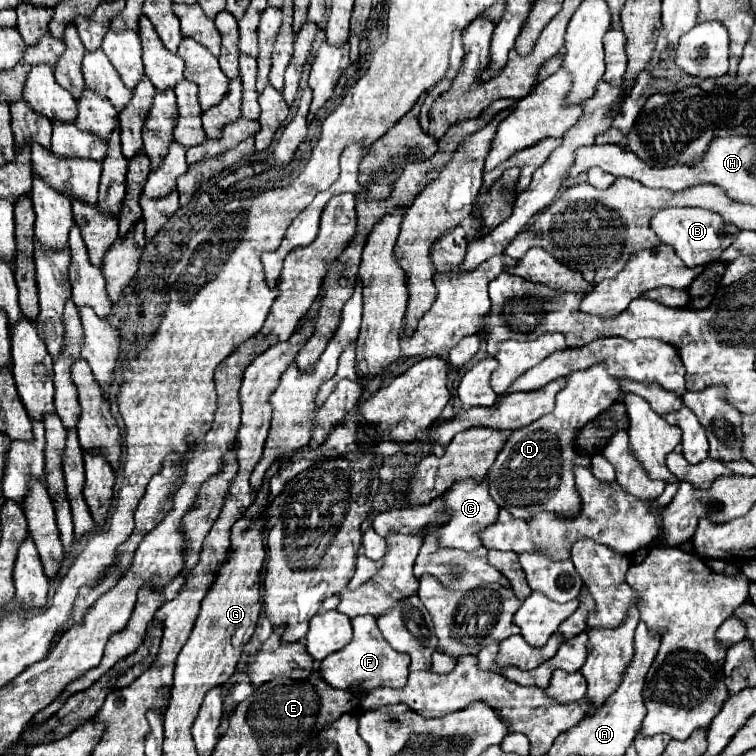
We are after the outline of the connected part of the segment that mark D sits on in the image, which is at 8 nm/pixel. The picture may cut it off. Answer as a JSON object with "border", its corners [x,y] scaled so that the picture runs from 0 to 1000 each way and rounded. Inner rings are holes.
{"border":[[[799,483],[759,491],[757,499],[751,499],[749,512],[735,522],[735,541],[690,567],[683,567],[659,599],[659,607],[646,626],[648,655],[656,668],[672,673],[683,687],[693,689],[701,689],[712,676],[735,679],[746,687],[765,684],[770,660],[759,642],[759,618],[780,618],[780,604],[765,599],[759,573],[802,544],[817,525],[817,504],[804,496]]]}

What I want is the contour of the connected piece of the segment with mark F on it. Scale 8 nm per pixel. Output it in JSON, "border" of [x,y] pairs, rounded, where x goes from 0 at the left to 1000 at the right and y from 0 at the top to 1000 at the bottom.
{"border":[[[476,813],[466,819],[466,829],[468,829],[466,848],[455,858],[450,858],[444,866],[434,866],[423,877],[426,898],[444,911],[460,911],[460,914],[468,914],[468,911],[492,914],[497,909],[521,909],[521,911],[534,909],[537,896],[542,890],[540,869],[534,869],[534,864],[524,864],[508,848],[497,827],[497,819],[487,813]]]}

